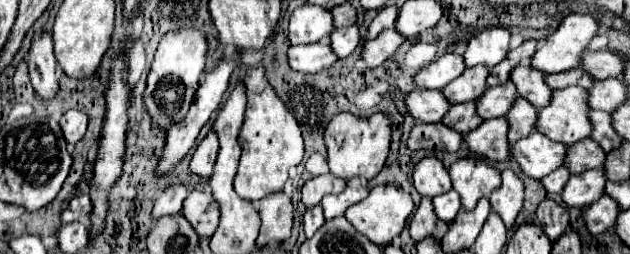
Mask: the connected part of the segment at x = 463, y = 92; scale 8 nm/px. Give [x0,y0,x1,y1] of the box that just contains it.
[442,65,490,103]

